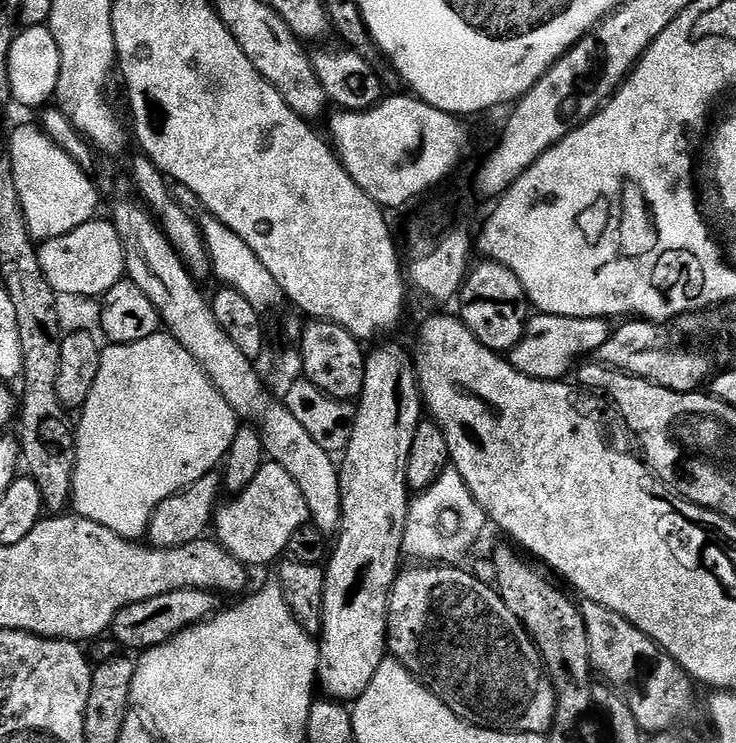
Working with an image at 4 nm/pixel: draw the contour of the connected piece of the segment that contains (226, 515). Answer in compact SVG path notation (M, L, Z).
M265 462L254 476L254 482L231 498L233 500L225 508L223 505L214 517L214 536L234 558L249 566L275 565L289 551L297 532L310 520L306 498L302 498L298 482L294 482L282 466L271 462Z

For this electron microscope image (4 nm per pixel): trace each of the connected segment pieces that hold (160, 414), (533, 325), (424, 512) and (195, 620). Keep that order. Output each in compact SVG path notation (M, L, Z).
M159 331L150 338L142 338L142 342L108 344L100 354L98 378L94 378L94 390L90 390L90 398L86 398L84 407L79 409L78 423L75 425L76 469L72 483L71 502L75 515L85 516L88 520L96 520L126 540L139 541L147 533L148 523L152 521L152 512L158 505L166 502L181 488L189 488L194 482L205 479L209 475L207 472L214 471L219 464L221 467L222 461L227 457L230 446L234 442L237 427L238 417L226 402L226 398L222 398L222 394L218 394L218 390L210 382L210 378L206 378L202 366L198 366L198 362L194 362L194 358L190 358L190 354L186 350L182 350L182 346L173 336Z
M536 314L528 321L528 329L524 332L524 338L518 346L512 348L510 359L513 366L522 374L526 374L535 380L559 380L563 381L568 371L575 369L585 358L591 354L599 353L603 344L607 344L614 335L609 321L604 318L570 318L569 316L545 316Z
M449 467L443 472L442 477L428 488L426 491L419 493L409 501L407 514L407 528L409 530L409 537L416 538L420 534L420 530L416 526L424 528L434 524L438 520L438 516L442 512L452 510L456 517L453 518L452 524L456 528L452 528L440 540L440 545L437 546L436 552L441 556L443 563L448 566L455 565L460 562L460 559L471 550L476 544L476 539L484 532L484 523L486 524L486 517L480 505L472 496L472 492L465 484L465 480L458 474L456 468Z
M187 588L170 594L158 594L158 598L146 598L146 602L134 602L123 608L114 618L110 629L111 639L121 649L137 648L137 653L143 654L149 648L157 648L170 642L195 624L204 623L217 611L216 600L217 597L211 592Z

